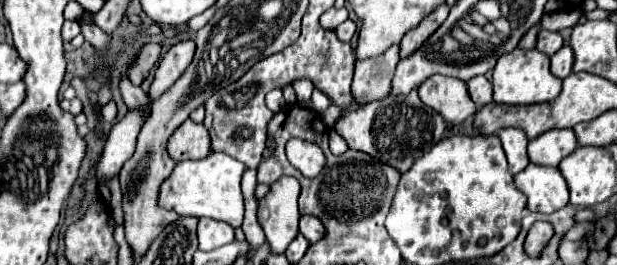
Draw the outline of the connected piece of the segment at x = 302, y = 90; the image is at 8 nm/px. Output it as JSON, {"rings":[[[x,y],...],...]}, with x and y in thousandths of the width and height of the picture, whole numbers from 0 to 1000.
{"rings":[[[485,298],[475,313],[475,336],[481,351],[481,381],[491,389],[491,381],[501,381],[504,374],[504,351],[507,351],[507,313],[501,298]]]}

